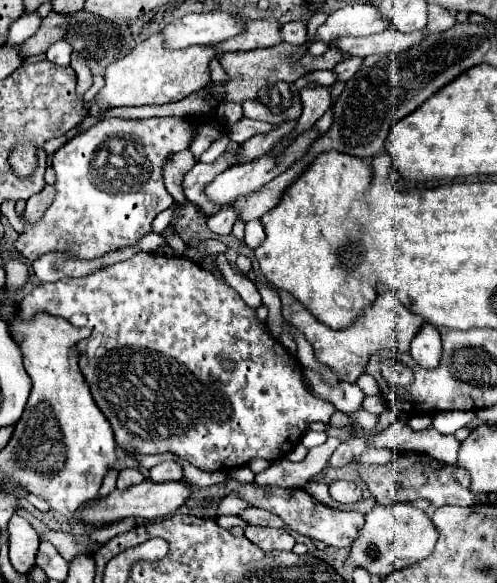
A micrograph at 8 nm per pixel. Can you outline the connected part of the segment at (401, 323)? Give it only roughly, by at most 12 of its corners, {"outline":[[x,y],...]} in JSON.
{"outline":[[281,291],[285,321],[315,357],[355,383],[369,357],[409,353],[427,323],[389,291],[343,331]]}

